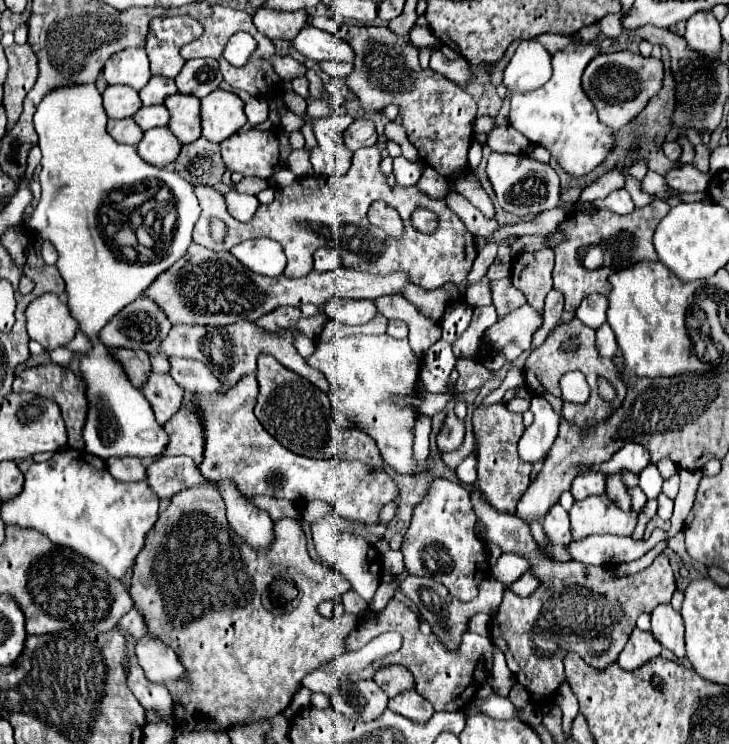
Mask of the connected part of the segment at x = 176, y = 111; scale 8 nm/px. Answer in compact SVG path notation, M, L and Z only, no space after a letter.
M170 95L164 101L170 111L168 129L178 137L180 143L192 143L200 137L200 101L192 95Z

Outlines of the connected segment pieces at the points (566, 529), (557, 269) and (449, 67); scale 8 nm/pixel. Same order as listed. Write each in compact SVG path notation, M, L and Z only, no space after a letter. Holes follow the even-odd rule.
M556 503L548 515L542 519L542 526L550 545L540 547L540 550L546 555L550 555L552 559L558 561L568 561L568 553L564 551L564 547L572 541L572 529L570 529L570 519L568 519L568 511L562 509L560 503Z
M654 199L650 205L634 209L628 215L618 215L614 211L596 211L594 215L574 213L570 215L560 229L564 231L564 241L554 247L556 253L556 265L552 271L554 289L560 291L566 299L566 309L578 309L584 297L590 293L602 293L608 295L612 291L608 277L612 273L618 273L622 269L628 269L640 261L656 261L656 249L652 245L652 235L658 225L658 221L668 213L670 205L662 199ZM600 245L604 251L604 263L598 269L586 269L582 265L582 259L588 251L588 247Z
M436 49L430 55L430 69L436 71L436 73L440 73L440 75L444 75L450 81L460 83L460 85L470 79L470 65L468 65L468 61L464 57L456 59L456 61L450 61L450 59L446 59Z

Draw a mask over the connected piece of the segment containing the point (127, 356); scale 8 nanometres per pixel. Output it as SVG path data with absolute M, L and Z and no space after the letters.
M110 349L110 353L122 365L130 383L134 387L142 387L148 371L152 369L148 353L146 351L134 351L134 349Z

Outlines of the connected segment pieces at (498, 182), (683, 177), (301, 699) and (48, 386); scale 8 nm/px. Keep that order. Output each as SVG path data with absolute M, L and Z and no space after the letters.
M492 151L488 157L488 177L492 181L498 203L504 211L518 217L538 215L546 209L554 209L560 203L560 177L548 163L540 163L526 153L498 153Z
M684 165L680 169L674 169L666 175L666 183L676 189L676 191L684 191L684 193L706 193L710 187L710 179L712 173L706 171L698 171L694 165Z
M300 687L298 691L296 691L296 697L290 701L290 705L284 709L284 715L288 715L288 719L296 713L296 711L300 711L300 707L308 707L310 705L310 697L312 697L312 691L308 689L308 687Z
M48 363L48 365L38 365L38 367L30 367L24 369L22 373L16 375L14 385L12 385L14 393L34 393L34 395L42 395L46 399L52 399L60 405L62 417L66 421L68 427L68 443L72 449L84 449L84 439L82 439L82 429L86 425L86 417L88 417L88 399L86 399L86 383L80 375L72 373L68 367L60 367L56 363Z

